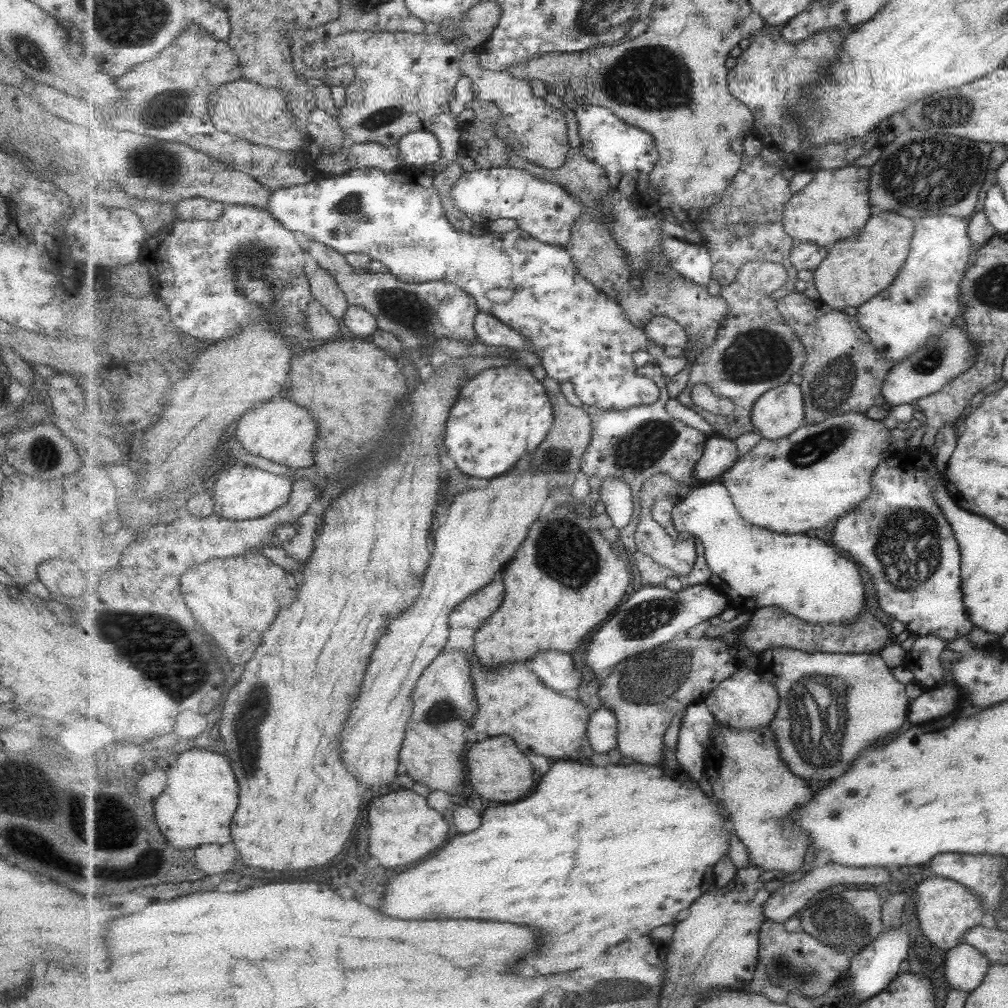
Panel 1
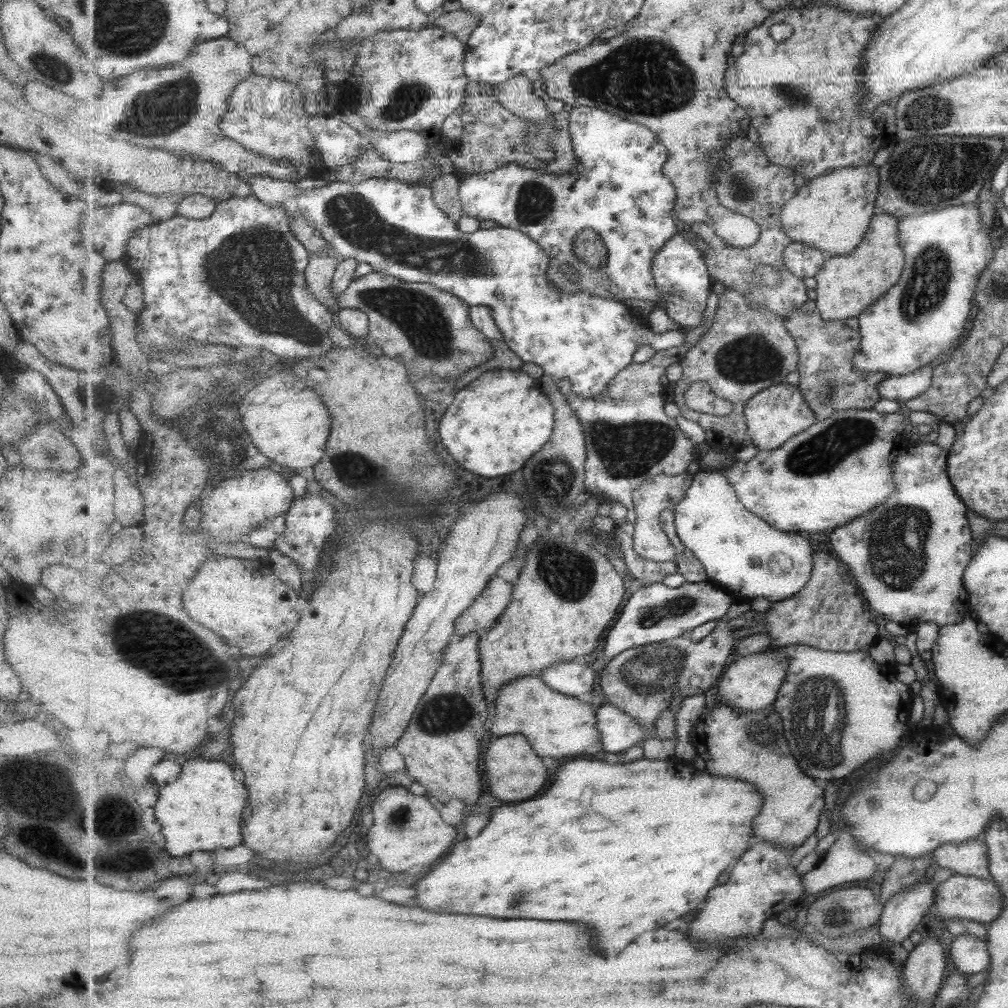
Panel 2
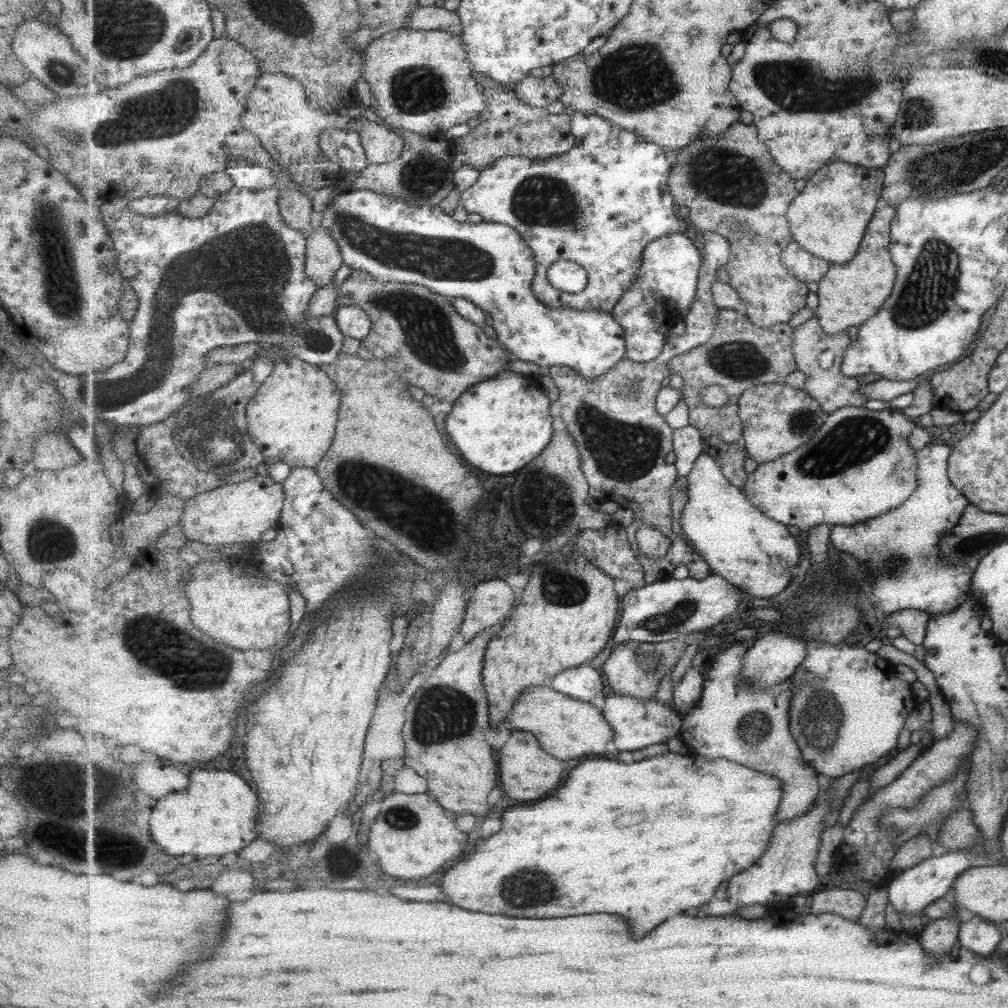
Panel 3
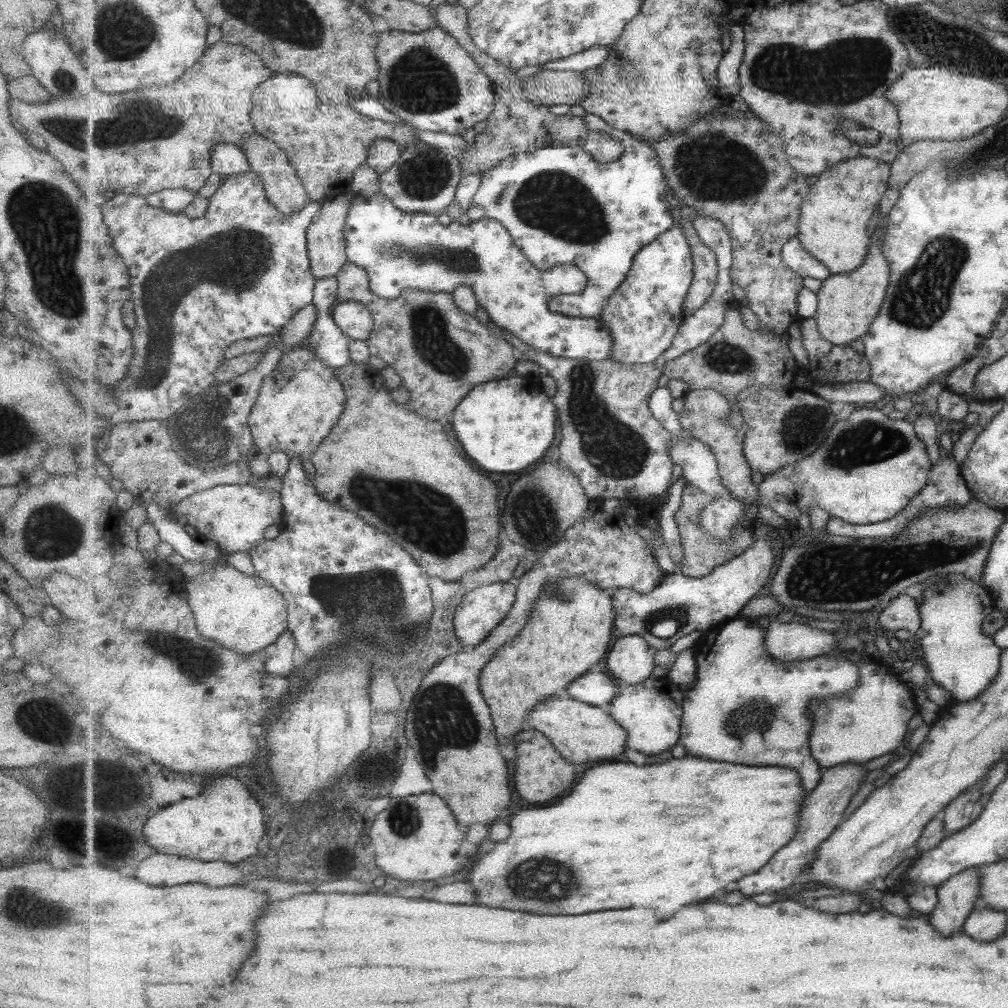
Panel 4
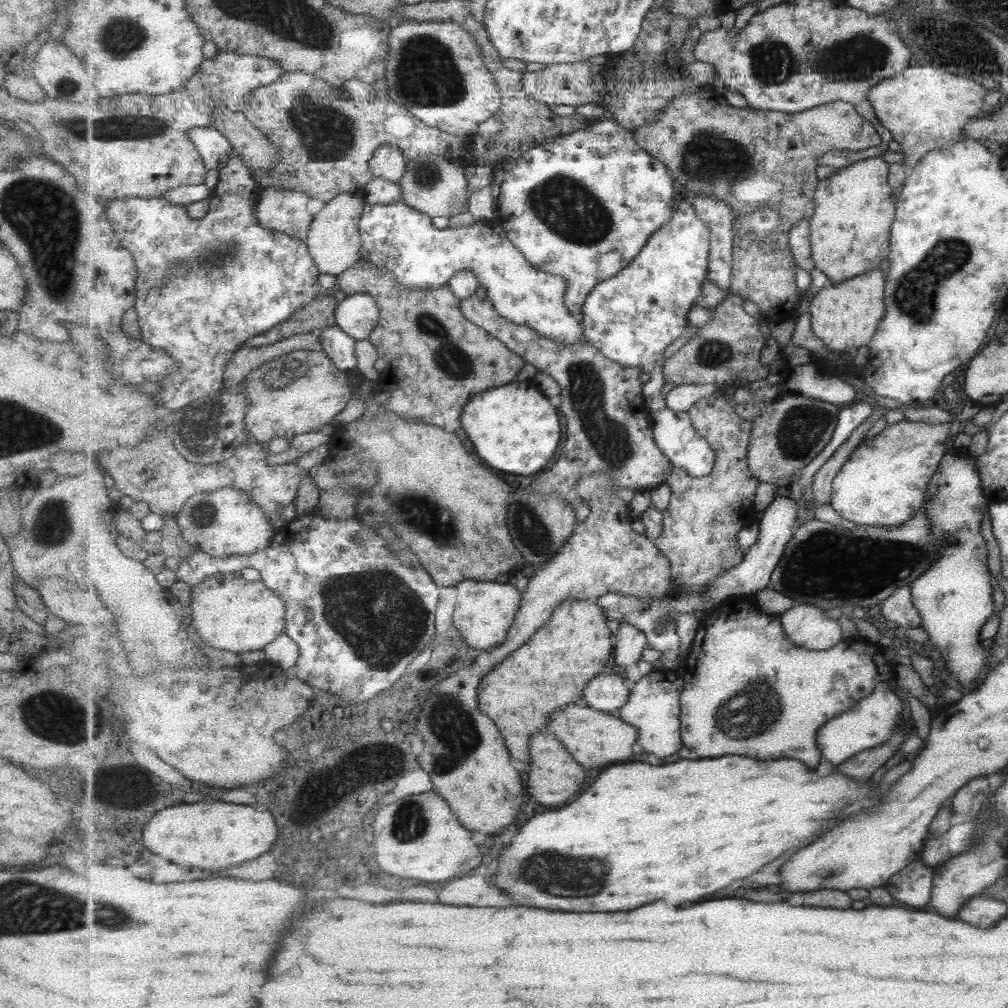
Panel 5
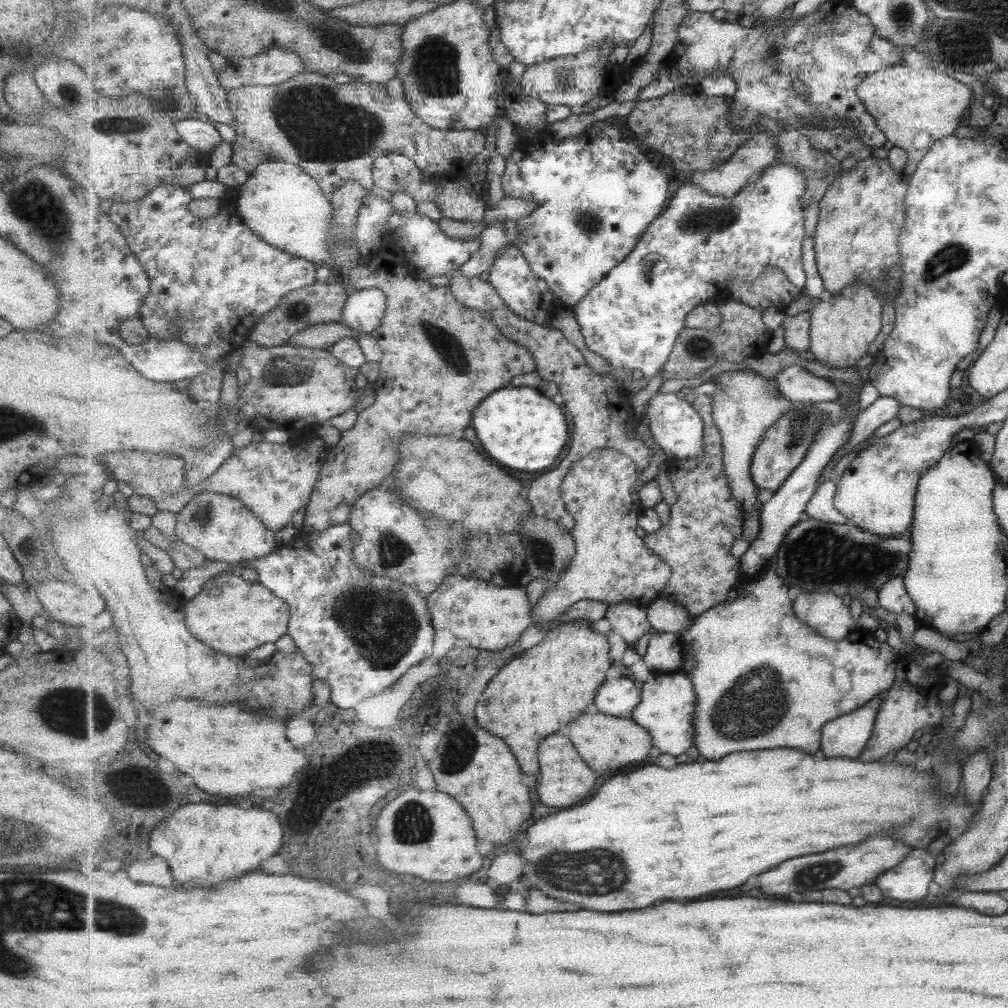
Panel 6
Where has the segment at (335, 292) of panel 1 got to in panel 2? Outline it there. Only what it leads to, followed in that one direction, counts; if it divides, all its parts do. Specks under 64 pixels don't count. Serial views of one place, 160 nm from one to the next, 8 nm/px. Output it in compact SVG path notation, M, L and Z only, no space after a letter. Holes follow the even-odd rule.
M331 248L327 251L310 253L311 262L306 270L306 279L313 294L327 308L336 312L336 296L332 293L334 276L342 259Z

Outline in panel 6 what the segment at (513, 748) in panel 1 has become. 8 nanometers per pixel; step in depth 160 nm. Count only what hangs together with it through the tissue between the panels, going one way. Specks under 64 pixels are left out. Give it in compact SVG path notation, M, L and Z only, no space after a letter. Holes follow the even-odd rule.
M549 736L543 744L541 744L541 780L539 780L541 786L547 786L547 788L539 788L539 794L541 794L541 800L545 804L551 804L551 806L557 806L557 808L571 808L573 804L579 804L583 800L587 800L591 796L591 792L595 790L595 784L597 784L597 774L585 764L585 760L579 756L577 747L569 736Z

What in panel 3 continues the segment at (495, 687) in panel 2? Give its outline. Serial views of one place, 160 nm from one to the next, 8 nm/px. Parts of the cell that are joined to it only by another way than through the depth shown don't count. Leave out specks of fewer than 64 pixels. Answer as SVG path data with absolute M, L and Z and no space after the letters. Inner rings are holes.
M586 556L570 558L553 558L549 562L541 562L529 572L530 578L525 586L521 601L515 611L510 614L507 627L505 627L489 643L486 652L485 668L482 672L484 685L488 692L490 705L491 726L497 728L501 722L507 720L514 711L515 705L521 695L533 686L548 685L561 673L581 665L589 664L595 656L599 656L609 640L614 638L613 630L617 624L619 614L619 591L615 588L615 579L597 568Z

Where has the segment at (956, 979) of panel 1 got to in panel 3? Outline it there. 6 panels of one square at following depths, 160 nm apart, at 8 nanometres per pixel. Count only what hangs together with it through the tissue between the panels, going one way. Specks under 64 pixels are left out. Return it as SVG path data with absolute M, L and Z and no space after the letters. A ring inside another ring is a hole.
M974 915L970 920L961 923L958 944L979 956L991 955L1001 940L999 930L993 923Z

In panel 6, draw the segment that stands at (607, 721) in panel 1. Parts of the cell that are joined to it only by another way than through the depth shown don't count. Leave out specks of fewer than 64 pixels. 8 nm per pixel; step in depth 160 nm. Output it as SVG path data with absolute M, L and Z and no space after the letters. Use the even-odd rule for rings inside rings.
M681 672L654 673L642 686L641 704L634 710L633 720L649 729L656 752L685 754L695 744L694 718L697 710L697 693L693 681Z

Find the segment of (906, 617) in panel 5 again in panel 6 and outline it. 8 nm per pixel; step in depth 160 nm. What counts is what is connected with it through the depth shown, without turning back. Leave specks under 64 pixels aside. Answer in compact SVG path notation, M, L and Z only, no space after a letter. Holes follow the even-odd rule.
M892 576L885 586L878 590L878 602L883 609L899 614L916 614L916 606L904 588L904 581L900 576Z

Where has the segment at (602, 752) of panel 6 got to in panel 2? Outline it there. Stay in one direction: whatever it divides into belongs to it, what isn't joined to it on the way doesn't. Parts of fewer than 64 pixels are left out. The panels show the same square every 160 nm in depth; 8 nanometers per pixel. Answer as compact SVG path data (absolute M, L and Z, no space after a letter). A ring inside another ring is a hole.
M526 676L513 680L502 687L493 710L497 710L497 720L491 728L493 734L525 734L539 756L569 758L583 754L605 752L602 734L598 727L597 712L587 704L581 704L577 698L563 696L551 690L541 678Z

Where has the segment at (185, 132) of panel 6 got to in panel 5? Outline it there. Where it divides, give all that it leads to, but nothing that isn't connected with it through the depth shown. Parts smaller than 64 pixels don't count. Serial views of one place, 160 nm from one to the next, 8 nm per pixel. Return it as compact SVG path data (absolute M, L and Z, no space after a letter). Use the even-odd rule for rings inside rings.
M195 128L191 134L201 157L205 158L205 167L210 171L223 170L229 160L233 160L233 145L216 128Z

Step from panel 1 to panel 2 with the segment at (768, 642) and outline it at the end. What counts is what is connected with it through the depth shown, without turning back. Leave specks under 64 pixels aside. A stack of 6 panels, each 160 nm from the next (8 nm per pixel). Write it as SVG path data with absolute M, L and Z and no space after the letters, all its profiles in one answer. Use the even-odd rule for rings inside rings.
M817 550L812 578L804 590L794 597L773 603L765 614L764 632L771 639L770 646L781 649L801 644L825 651L853 652L867 650L882 639L879 626L871 620L871 612L865 606L867 601L859 596L857 584L847 582L841 570L841 562L833 554Z

